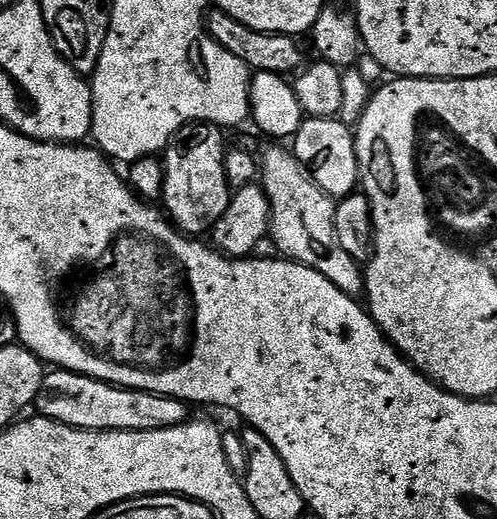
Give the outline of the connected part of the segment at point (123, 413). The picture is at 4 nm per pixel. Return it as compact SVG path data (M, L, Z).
M53 368L46 373L43 384L37 393L35 410L42 418L50 418L80 430L166 430L172 426L181 426L190 421L190 403L181 402L178 398L152 394L146 390L127 390L123 386L111 386L70 370Z

